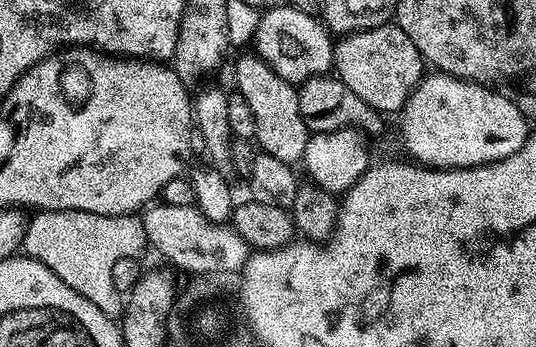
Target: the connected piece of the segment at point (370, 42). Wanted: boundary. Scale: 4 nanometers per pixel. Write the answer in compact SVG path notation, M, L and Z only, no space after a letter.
M395 22L377 28L367 28L361 32L349 32L335 41L335 75L340 77L362 102L381 114L399 113L408 95L418 87L426 75L424 59L418 54L414 42L406 38L404 31Z

